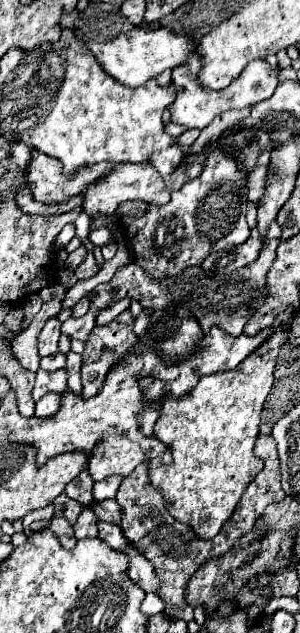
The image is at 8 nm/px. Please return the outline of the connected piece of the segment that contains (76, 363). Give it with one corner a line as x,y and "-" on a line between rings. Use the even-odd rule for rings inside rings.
69,351
67,353
67,373
69,373
69,389
75,393
79,391
79,367
81,367
81,355

